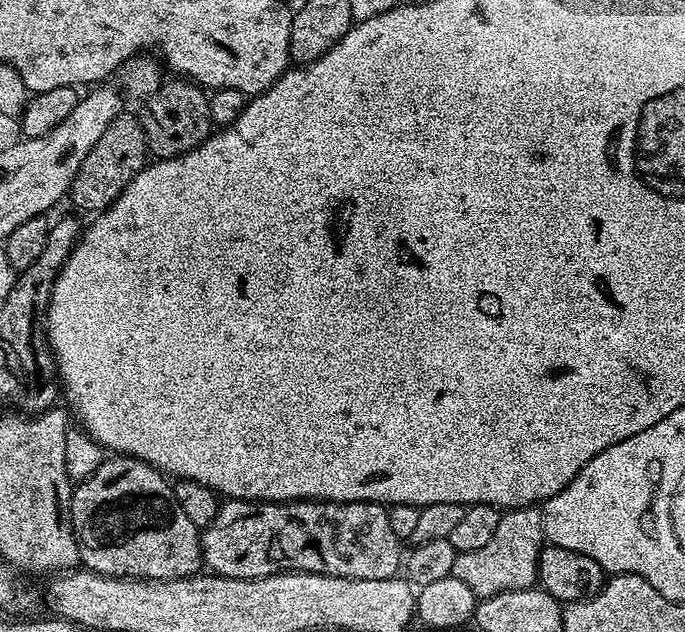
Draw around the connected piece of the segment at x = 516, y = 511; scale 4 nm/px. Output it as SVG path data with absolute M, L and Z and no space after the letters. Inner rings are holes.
M536 506L513 508L501 515L498 522L498 531L491 536L487 546L482 546L479 550L466 550L456 554L452 575L458 578L458 582L466 582L466 586L470 586L470 590L480 600L497 596L503 592L534 588L537 587L540 574L540 551L545 546L544 517L541 509Z

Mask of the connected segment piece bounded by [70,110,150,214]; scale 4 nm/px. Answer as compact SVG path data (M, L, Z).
M128 110L121 111L120 115L106 126L102 138L98 138L94 150L86 154L86 162L74 174L74 182L70 189L70 201L76 208L84 212L99 214L104 212L122 194L122 190L134 177L149 163L150 153L144 128L140 124L139 115L128 113Z

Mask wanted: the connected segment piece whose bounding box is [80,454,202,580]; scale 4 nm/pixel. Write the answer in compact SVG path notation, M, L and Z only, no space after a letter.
M119 454L109 455L103 462L98 466L98 470L94 470L94 484L116 484L116 490L114 490L114 494L120 494L120 486L122 488L126 488L126 492L140 492L140 494L154 494L154 496L160 496L160 498L164 498L164 502L166 504L170 504L170 508L168 508L168 512L170 512L170 520L168 520L168 524L166 524L166 530L164 530L164 534L152 534L150 536L150 542L148 542L148 546L146 546L146 536L140 536L140 550L122 550L124 546L120 546L120 548L114 548L114 550L110 550L110 552L106 552L106 550L86 550L86 554L81 554L80 558L86 558L85 564L83 567L87 569L89 572L96 572L99 576L118 576L121 578L131 578L133 580L181 580L182 578L186 578L187 576L197 575L201 571L202 568L202 532L201 529L198 529L194 526L194 522L190 522L190 518L186 518L186 510L182 510L182 506L178 502L178 498L176 497L173 485L169 483L166 479L165 473L158 471L156 468L151 468L149 464L146 462L142 462L141 460L135 460L133 456L122 456Z

